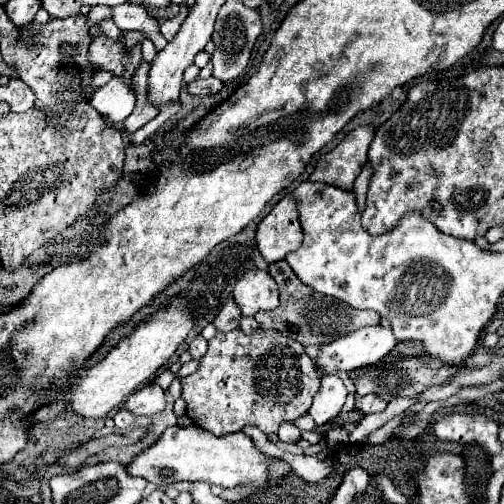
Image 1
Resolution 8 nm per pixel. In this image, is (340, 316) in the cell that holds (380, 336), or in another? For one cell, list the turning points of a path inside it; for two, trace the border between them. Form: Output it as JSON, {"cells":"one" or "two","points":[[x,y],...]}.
{"cells":"two","points":[[318,346],[328,344],[330,341],[335,341],[337,337],[345,337],[348,333],[355,332],[355,330],[366,327]]}

